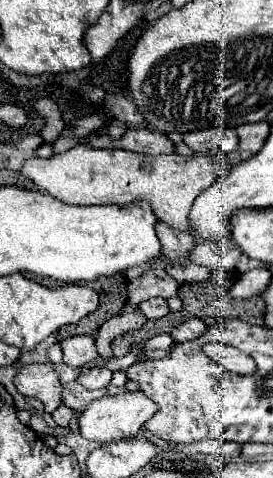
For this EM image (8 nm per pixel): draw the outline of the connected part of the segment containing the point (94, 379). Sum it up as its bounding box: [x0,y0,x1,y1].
[79,369,111,389]

